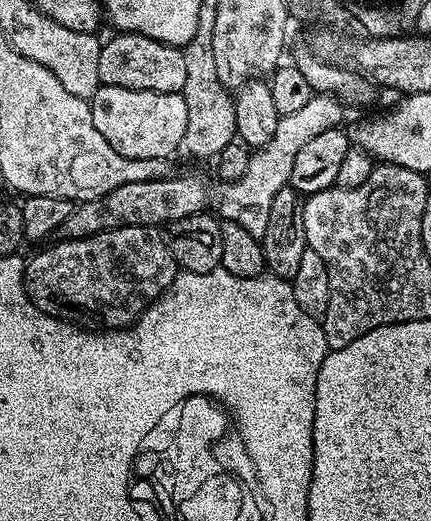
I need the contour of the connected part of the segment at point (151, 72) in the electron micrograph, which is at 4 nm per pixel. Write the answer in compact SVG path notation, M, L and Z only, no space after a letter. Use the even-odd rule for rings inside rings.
M128 33L114 34L114 39L105 39L99 53L99 81L107 87L123 89L139 89L151 93L181 93L187 85L187 61L182 48L172 47L163 41L155 41L151 37L131 35Z

